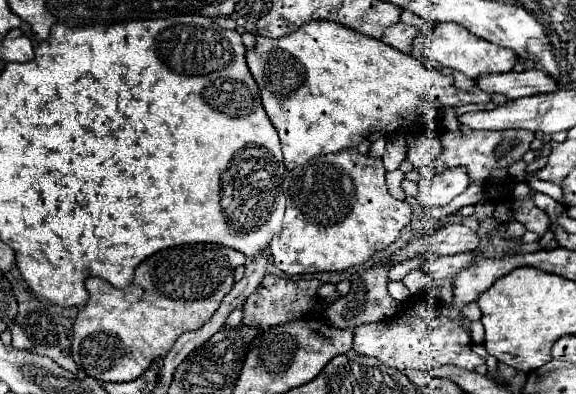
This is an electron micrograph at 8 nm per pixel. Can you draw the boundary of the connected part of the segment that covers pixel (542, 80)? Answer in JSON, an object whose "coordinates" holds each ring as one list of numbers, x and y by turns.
{"coordinates":[[523,70,523,72,505,72,505,74,485,74,477,78,477,86,483,92,499,92,507,98,531,96,541,92,555,92,557,82,541,70]]}

